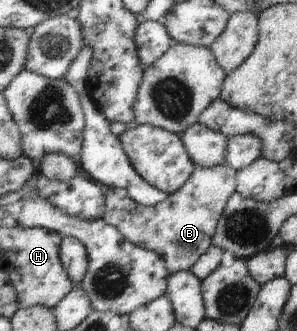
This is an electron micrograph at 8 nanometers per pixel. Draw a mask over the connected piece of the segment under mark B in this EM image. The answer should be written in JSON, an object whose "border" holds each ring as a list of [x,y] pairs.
{"border":[[[228,163],[214,168],[195,167],[186,184],[176,192],[169,194],[164,202],[160,202],[156,206],[147,207],[136,202],[128,198],[128,195],[120,188],[105,189],[106,212],[102,219],[110,226],[115,226],[128,242],[159,254],[160,258],[163,258],[169,274],[172,275],[178,271],[189,271],[198,262],[200,256],[210,248],[218,219],[222,216],[228,199],[235,191],[235,170]]]}

